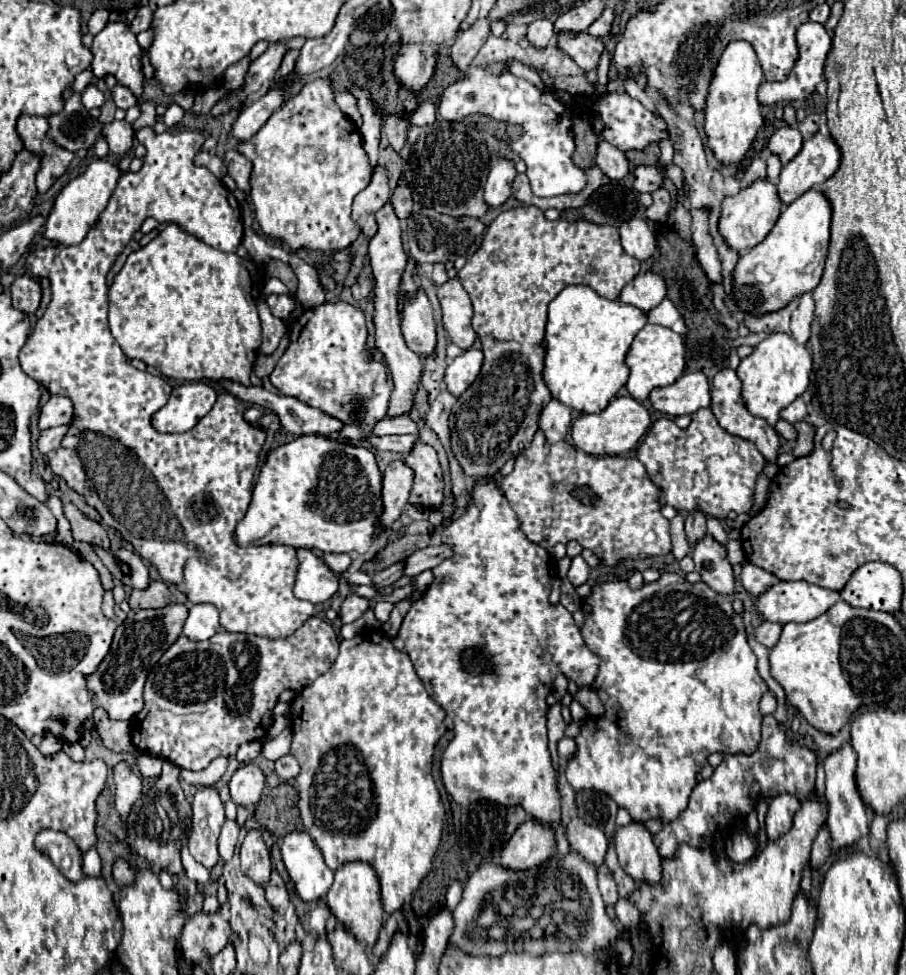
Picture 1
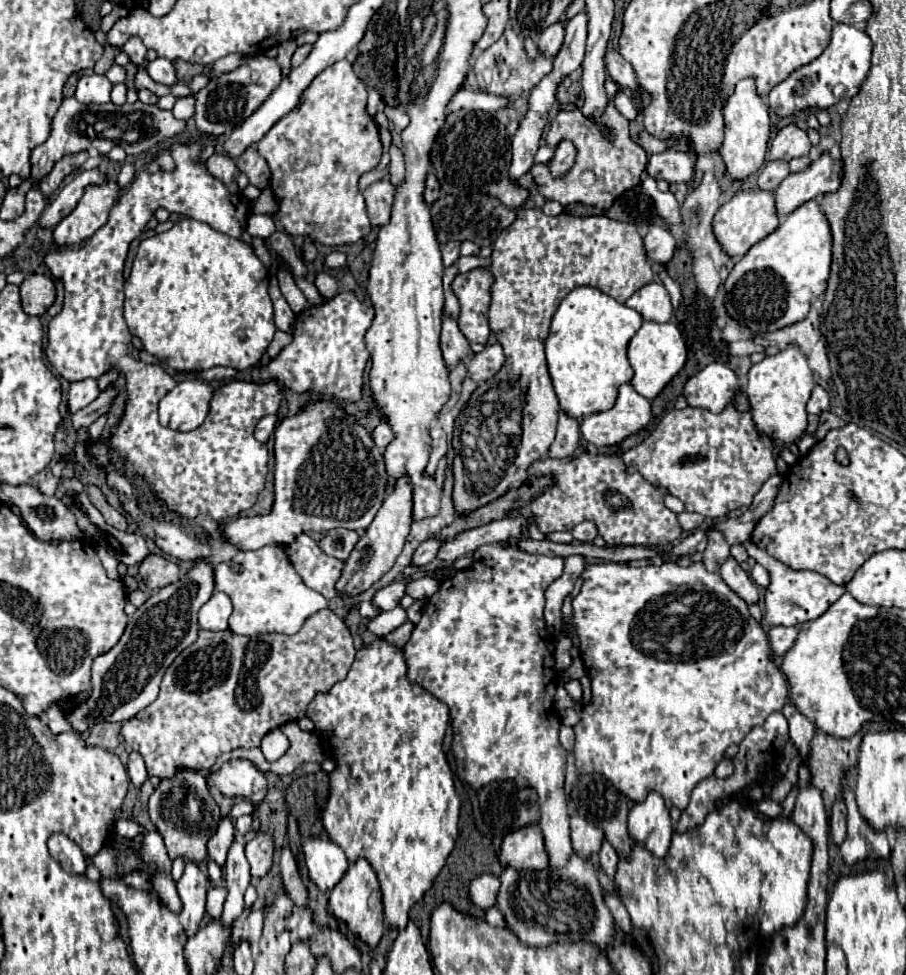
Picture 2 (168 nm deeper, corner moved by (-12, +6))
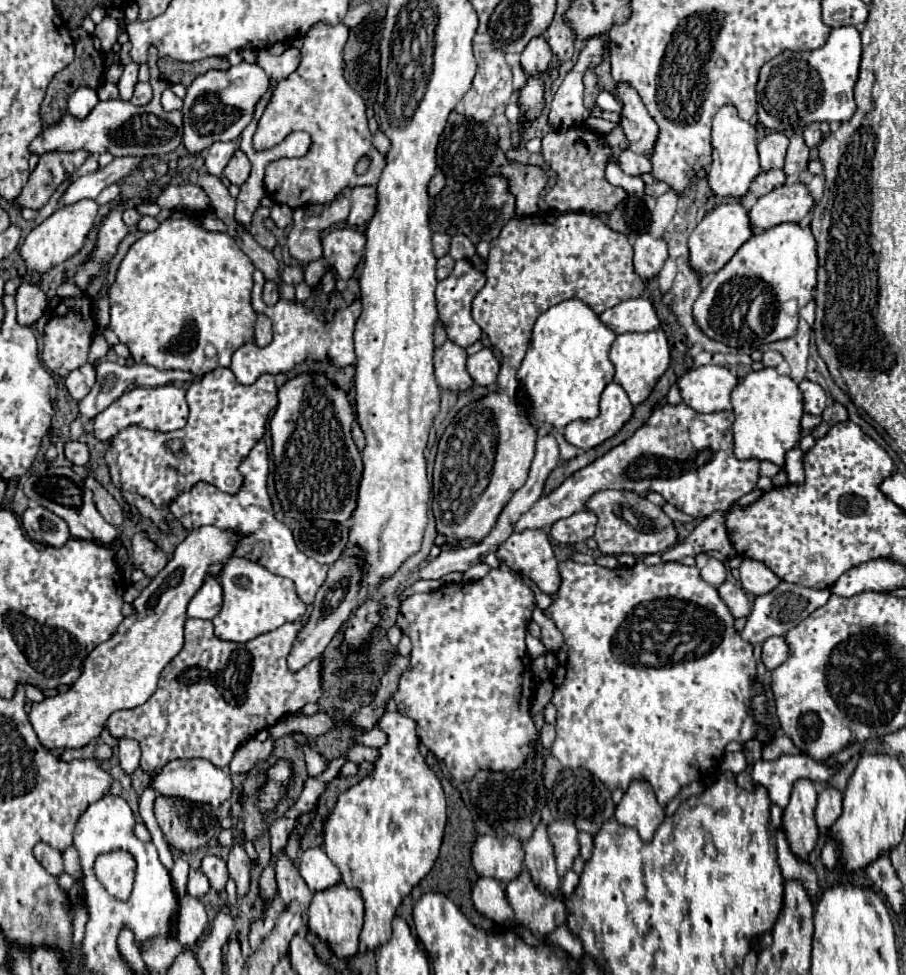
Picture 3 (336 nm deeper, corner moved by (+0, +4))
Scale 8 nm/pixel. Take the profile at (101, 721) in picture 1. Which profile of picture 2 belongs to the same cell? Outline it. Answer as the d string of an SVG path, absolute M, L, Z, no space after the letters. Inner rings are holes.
M99 722L97 726L93 726L87 744L101 746L113 752L119 746L119 732L121 732L121 722Z

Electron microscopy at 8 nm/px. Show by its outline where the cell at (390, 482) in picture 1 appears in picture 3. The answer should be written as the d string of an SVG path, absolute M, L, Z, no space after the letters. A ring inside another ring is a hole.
M341 556L327 574L325 584L321 586L321 590L315 596L313 602L313 610L307 616L305 626L301 628L301 632L297 634L297 640L293 642L293 650L289 652L289 670L297 672L303 666L307 666L311 660L315 660L317 656L323 654L323 650L327 648L327 644L331 642L331 638L341 630L341 626L345 624L345 620L349 618L351 610L357 608L357 600L359 600L359 580L361 580L361 568L357 566L357 558L349 558L349 556Z

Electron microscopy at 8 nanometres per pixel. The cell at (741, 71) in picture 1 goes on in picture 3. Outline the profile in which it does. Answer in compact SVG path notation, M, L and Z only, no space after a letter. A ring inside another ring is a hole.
M723 106L712 122L712 163L707 168L709 188L719 198L743 198L749 192L751 182L759 176L759 156L757 156L757 138L755 128L749 122L743 122L737 116L733 106Z

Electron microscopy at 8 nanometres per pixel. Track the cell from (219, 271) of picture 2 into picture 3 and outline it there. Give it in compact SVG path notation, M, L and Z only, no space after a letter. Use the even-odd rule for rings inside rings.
M167 218L157 230L139 238L121 260L117 278L109 288L109 328L117 334L119 342L129 348L137 364L149 364L157 370L187 370L199 378L215 368L227 368L231 366L233 352L241 344L253 340L253 326L257 320L251 308L253 272L253 262L237 248L237 242L229 234L209 232L189 218ZM207 344L215 346L213 358L205 356Z

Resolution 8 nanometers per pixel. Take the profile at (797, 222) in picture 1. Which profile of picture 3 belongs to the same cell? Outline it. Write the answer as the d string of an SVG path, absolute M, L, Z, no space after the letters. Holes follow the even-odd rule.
M779 224L753 234L721 272L713 276L693 306L699 330L731 348L755 350L797 332L799 310L813 298L817 284L817 252L811 228Z

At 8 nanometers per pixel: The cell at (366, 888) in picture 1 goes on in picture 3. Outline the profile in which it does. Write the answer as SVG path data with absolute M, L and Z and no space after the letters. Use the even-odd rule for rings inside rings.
M339 882L333 888L317 892L307 912L307 928L317 934L337 958L355 956L359 948L359 934L363 928L363 900L359 890L351 890L343 882Z

